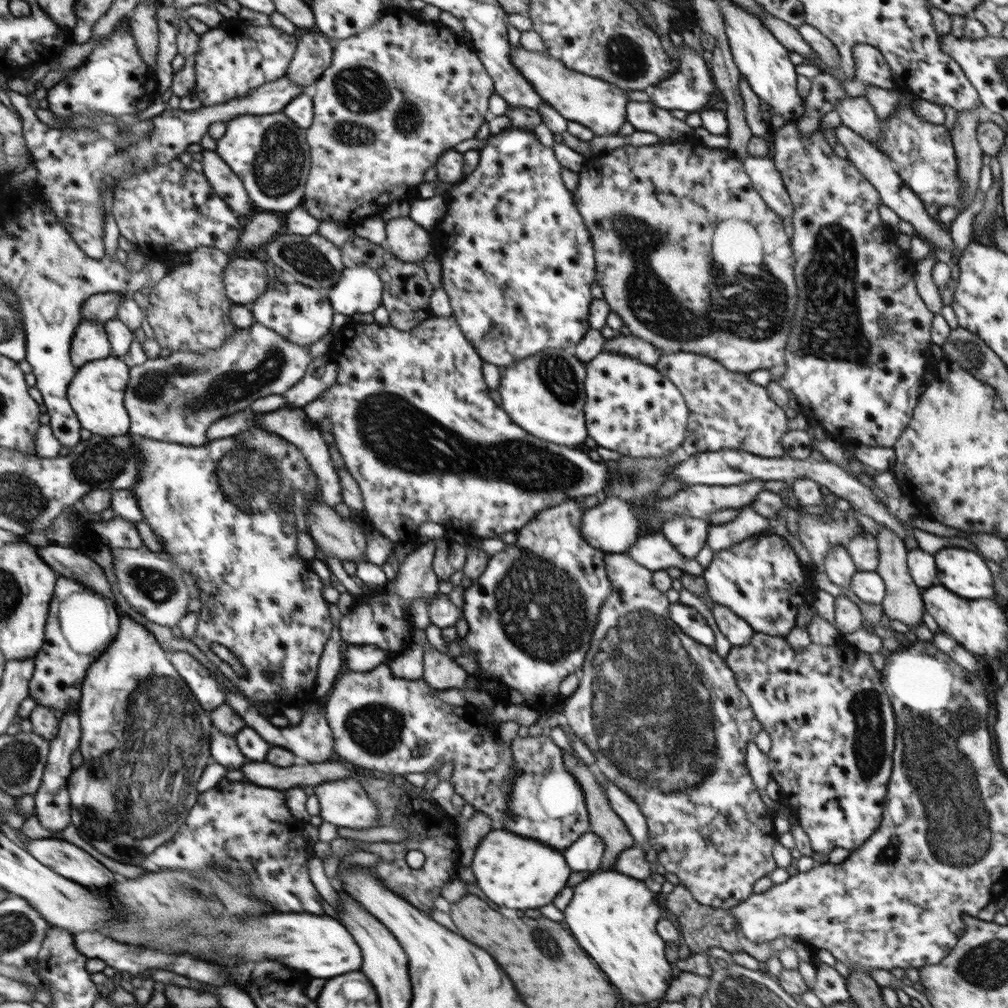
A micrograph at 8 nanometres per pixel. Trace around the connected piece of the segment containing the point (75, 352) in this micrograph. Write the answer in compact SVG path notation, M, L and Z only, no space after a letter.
M84 321L76 328L71 344L71 360L80 369L84 364L112 355L111 342L104 324Z

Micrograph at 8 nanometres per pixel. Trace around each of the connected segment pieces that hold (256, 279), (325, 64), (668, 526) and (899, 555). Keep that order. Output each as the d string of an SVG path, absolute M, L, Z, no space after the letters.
M251 256L235 257L223 275L227 296L235 305L256 303L267 292L268 270Z
M316 29L297 37L297 47L287 66L288 77L302 88L318 80L332 64L333 41Z
M675 514L661 529L666 540L686 558L695 558L705 545L705 533L708 527L702 520L692 519L691 516Z
M879 524L879 533L875 536L879 548L879 563L875 570L885 582L885 598L881 605L890 620L900 620L904 624L917 626L923 622L925 612L920 587L913 581L907 567L908 549L905 542L888 527Z

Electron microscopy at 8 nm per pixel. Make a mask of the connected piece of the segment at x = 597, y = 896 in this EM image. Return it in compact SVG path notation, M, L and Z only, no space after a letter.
M615 870L594 872L574 888L574 898L564 910L564 922L572 936L632 1004L662 1001L675 978L664 953L666 942L657 931L660 907L655 893L644 883Z

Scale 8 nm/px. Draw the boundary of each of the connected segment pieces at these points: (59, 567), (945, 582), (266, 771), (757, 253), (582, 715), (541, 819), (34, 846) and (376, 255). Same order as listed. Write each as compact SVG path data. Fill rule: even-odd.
M56 544L35 547L37 548L37 553L55 569L56 573L62 574L66 578L77 580L82 584L87 584L96 592L114 601L115 609L118 608L114 592L112 592L102 567L87 556L86 553L78 552L78 548L63 547Z
M944 547L935 555L937 584L964 599L993 599L994 577L987 563L962 547Z
M251 761L246 763L241 771L248 779L247 782L264 789L274 788L286 791L298 786L318 786L323 782L336 779L355 777L354 772L338 761L308 762L299 761L289 767L279 767L268 761Z
M694 133L686 135L681 140L663 143L648 144L647 147L632 147L626 145L618 147L607 153L605 158L600 159L600 166L594 164L585 165L579 172L577 187L571 191L574 204L579 210L585 225L588 227L592 237L595 256L597 282L603 290L604 300L610 305L623 324L628 327L633 336L636 336L650 344L662 353L690 352L698 355L708 356L722 364L729 372L748 374L754 370L769 370L775 366L786 364L786 343L790 336L790 328L794 322L796 310L796 284L794 284L795 258L791 247L791 239L788 238L782 224L783 218L776 214L760 196L760 193L752 186L751 178L745 171L741 161L735 158L733 152L726 148L708 147ZM724 220L734 220L740 224L750 224L756 236L748 236L752 240L754 248L746 248L748 242L744 242L744 254L742 264L730 272L724 270L722 265L714 260L712 240L716 234L716 226Z
M606 553L603 561L612 590L607 596L608 600L604 600L598 613L598 620L592 631L590 648L579 672L578 688L568 698L563 699L563 711L560 719L568 724L572 732L594 753L595 768L604 773L639 806L642 815L646 818L648 835L650 835L649 843L654 847L658 861L666 871L675 874L680 879L679 884L685 886L700 904L712 908L731 909L754 893L753 884L756 880L769 877L777 868L773 857L773 849L778 838L773 823L775 814L761 800L746 766L747 746L754 742L756 734L763 729L763 726L750 708L747 696L737 685L735 674L726 664L725 658L722 658L712 647L702 645L684 634L669 617L671 604L668 602L666 593L660 592L653 585L653 572L644 568L640 563L634 562L632 557L626 553ZM676 750L690 752L690 754L664 754L664 752L676 752Z
M545 732L543 735L518 737L510 744L513 768L517 775L511 780L508 814L504 818L507 832L530 836L546 842L556 850L569 848L580 836L591 832L585 796L580 783L563 763L563 750Z
M53 837L42 840L26 838L22 843L28 852L60 876L89 888L110 886L114 874L92 858L88 852L64 839Z
M354 235L351 241L344 244L342 255L348 265L365 264L373 268L381 278L383 281L381 305L388 311L392 328L408 332L420 322L435 317L430 306L434 288L427 279L423 263L404 262L396 258L385 245L374 244L358 235Z

